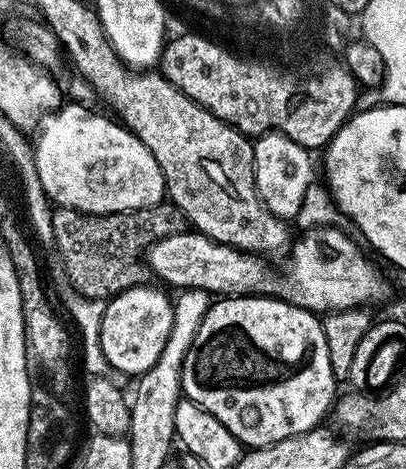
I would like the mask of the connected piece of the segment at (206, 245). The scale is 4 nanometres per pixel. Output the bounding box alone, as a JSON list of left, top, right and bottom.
[146,226,388,312]

